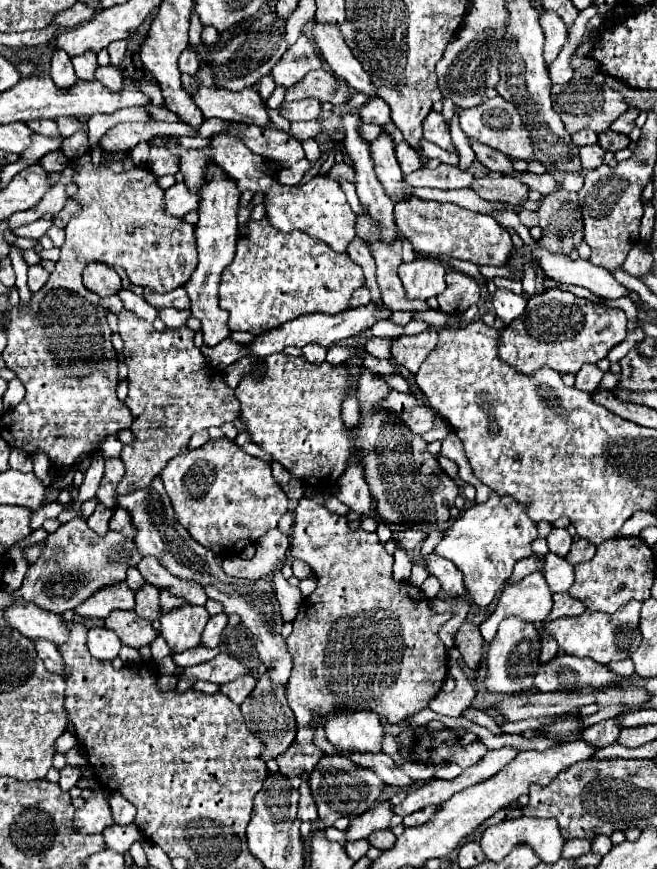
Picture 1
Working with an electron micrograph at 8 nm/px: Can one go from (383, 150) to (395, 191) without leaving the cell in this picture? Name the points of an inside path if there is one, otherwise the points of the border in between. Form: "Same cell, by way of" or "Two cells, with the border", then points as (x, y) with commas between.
Same cell, by way of (391, 186)

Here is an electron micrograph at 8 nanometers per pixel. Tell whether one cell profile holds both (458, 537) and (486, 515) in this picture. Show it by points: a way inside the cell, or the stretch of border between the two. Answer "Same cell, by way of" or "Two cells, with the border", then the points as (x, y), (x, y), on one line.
Same cell, by way of (457, 532)

